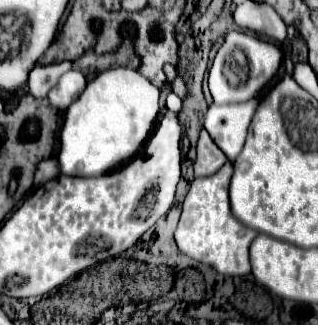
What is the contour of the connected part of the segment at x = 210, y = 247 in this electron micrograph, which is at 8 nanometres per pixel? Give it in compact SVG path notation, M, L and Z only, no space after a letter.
M226 162L214 176L196 178L190 184L186 200L182 204L182 216L176 228L176 244L186 256L206 266L212 266L218 274L246 276L250 274L248 248L258 234L256 230L246 228L232 216L228 202L230 178L232 178L232 164Z

